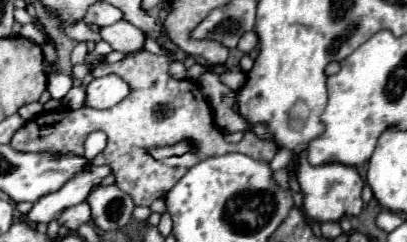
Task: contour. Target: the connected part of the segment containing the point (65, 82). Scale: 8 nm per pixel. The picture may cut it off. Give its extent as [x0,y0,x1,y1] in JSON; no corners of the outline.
[43,73,73,111]

